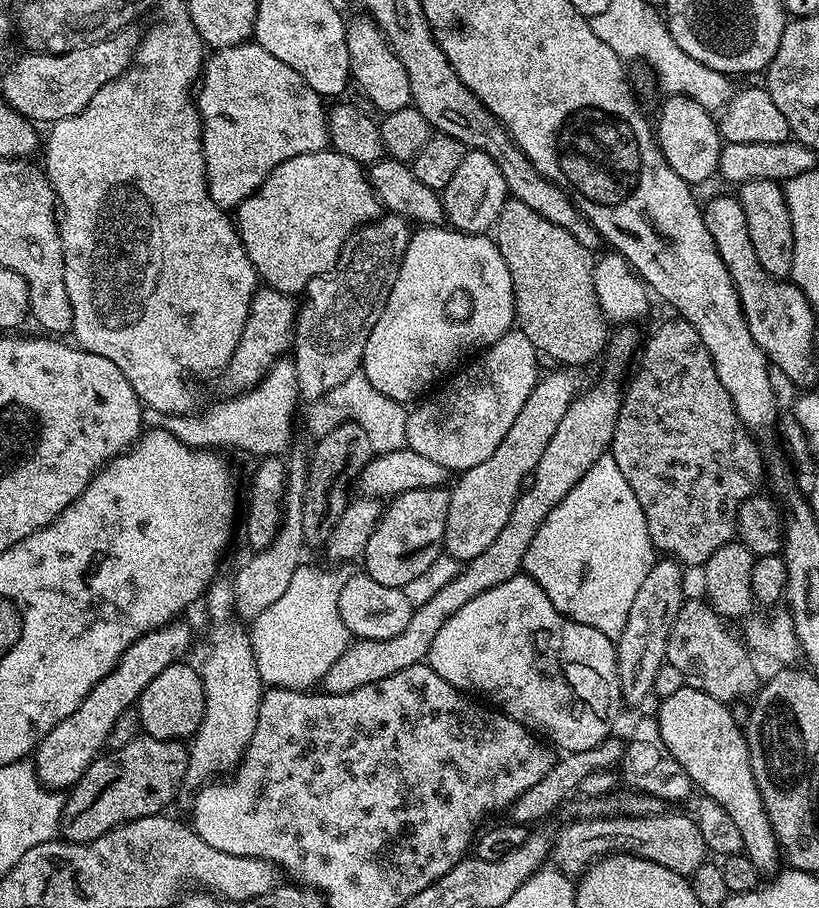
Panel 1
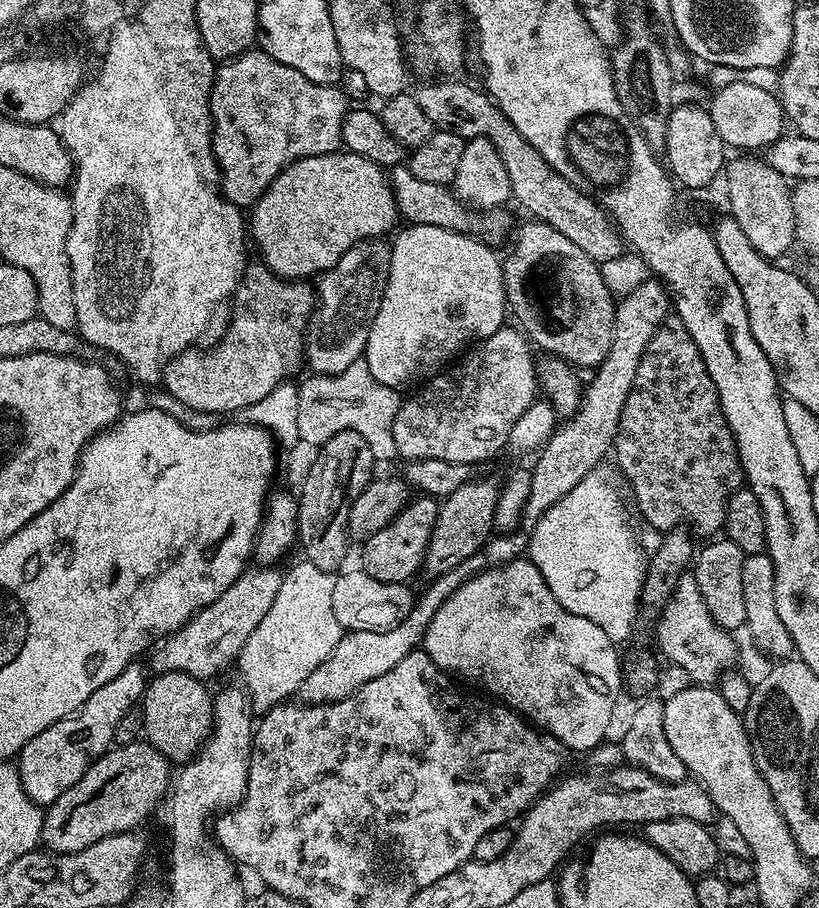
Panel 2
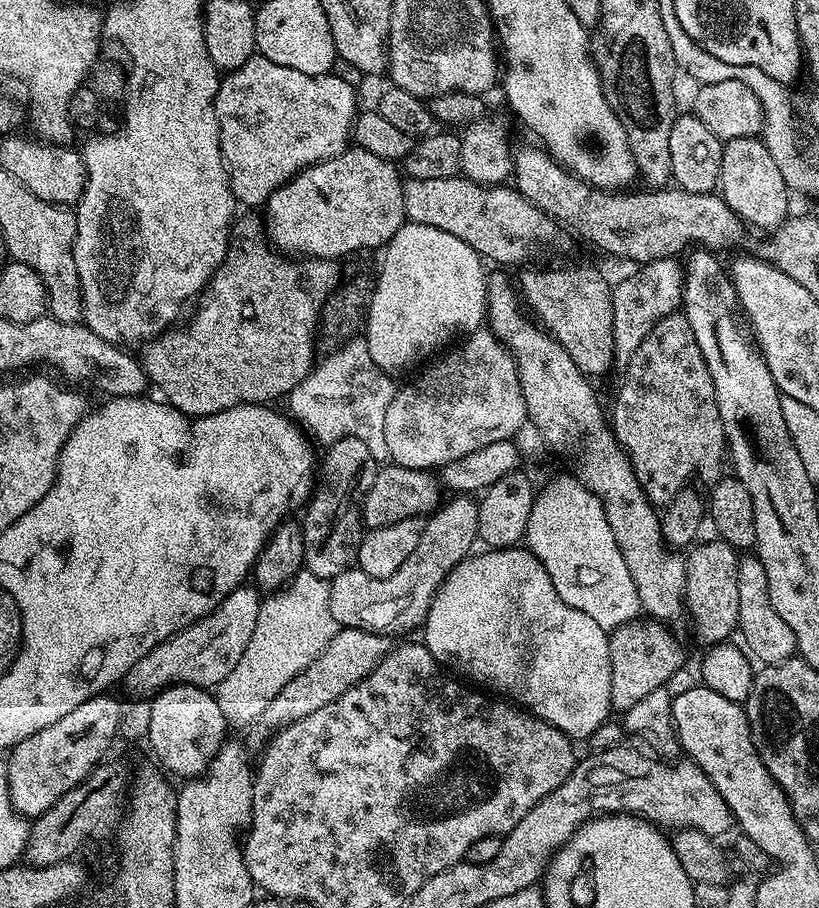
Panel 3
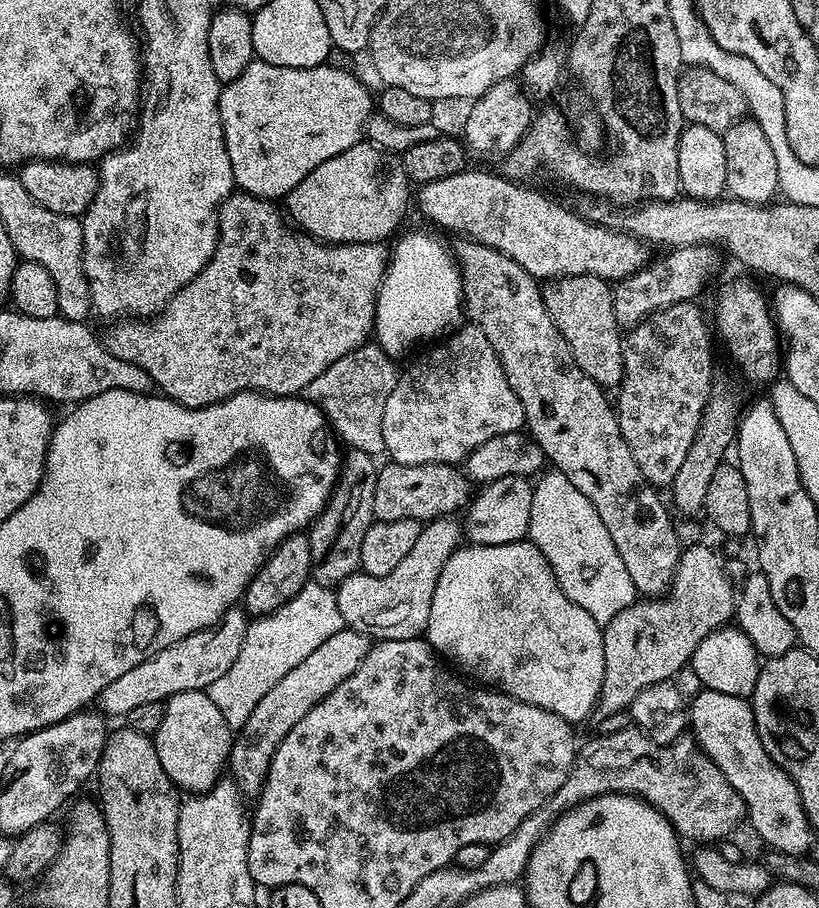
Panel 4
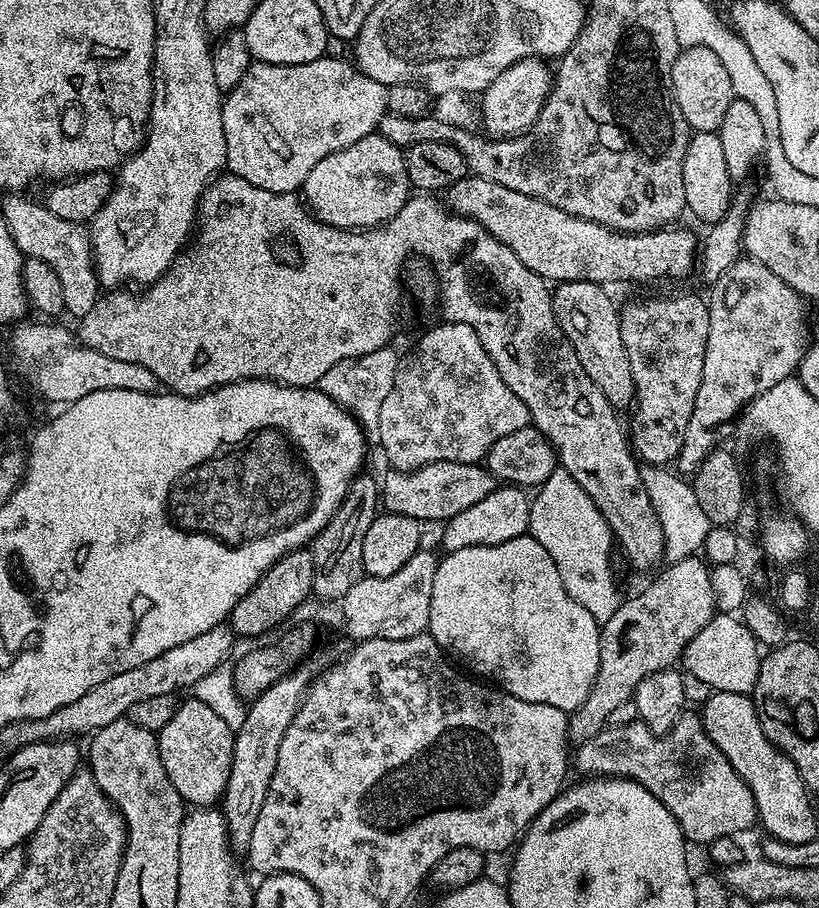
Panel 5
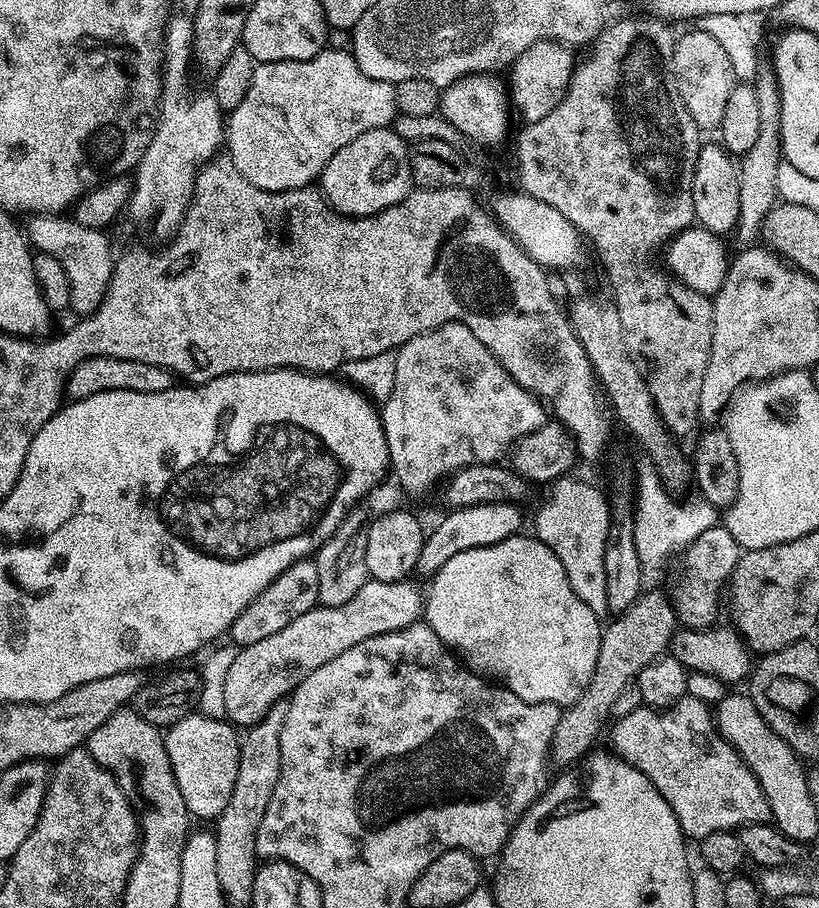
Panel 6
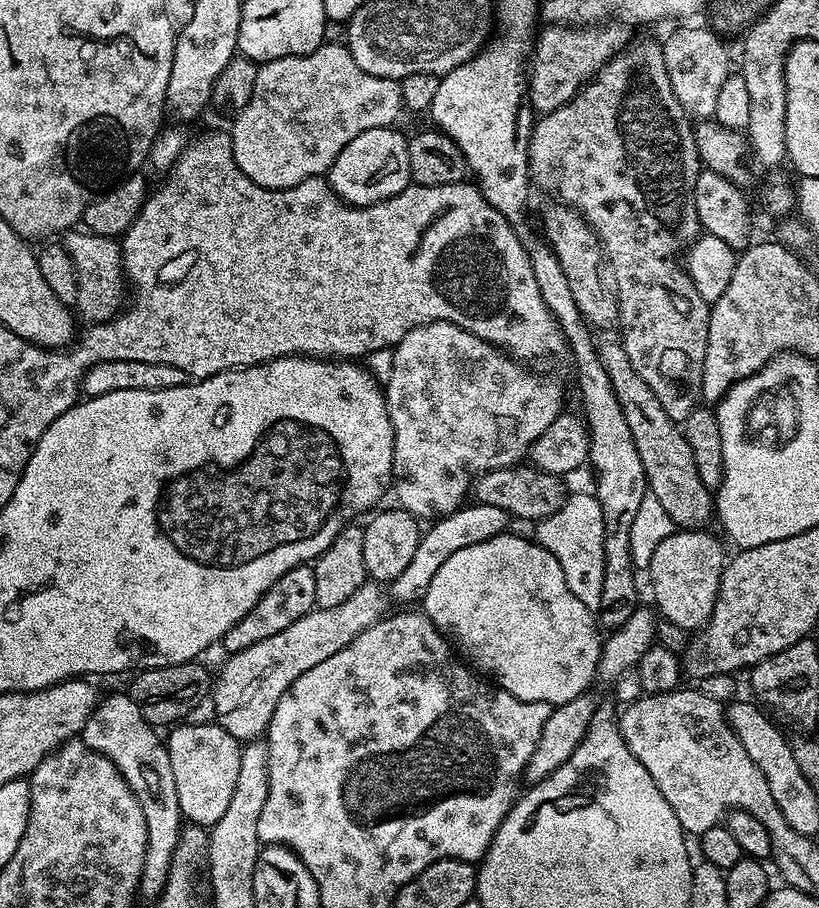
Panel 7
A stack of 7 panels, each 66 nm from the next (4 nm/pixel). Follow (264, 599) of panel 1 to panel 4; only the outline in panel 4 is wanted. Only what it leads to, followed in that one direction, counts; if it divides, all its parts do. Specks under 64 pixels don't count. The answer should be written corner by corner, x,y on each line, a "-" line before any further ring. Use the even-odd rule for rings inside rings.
243,607
229,608
214,626
190,634
182,638
182,642
173,642
158,650
158,654
146,658
146,662
138,662
134,670
126,670
126,674
114,678
114,682
100,692
99,711
108,718
127,718
130,710
146,706
146,702
163,702
186,690
207,690
211,684
218,682
218,678
222,678
222,674
226,674
226,670
230,670
230,666
234,666
234,658
238,658
238,650
242,650
242,638
246,638
249,623

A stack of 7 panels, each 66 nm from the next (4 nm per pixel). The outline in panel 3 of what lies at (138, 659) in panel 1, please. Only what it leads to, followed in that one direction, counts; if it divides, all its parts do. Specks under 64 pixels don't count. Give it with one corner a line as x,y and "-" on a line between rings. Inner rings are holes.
101,694
82,702
82,706
70,710
66,718
58,718
46,730
38,730
38,734
30,734
30,738
18,742
6,760
14,811
25,818
41,816
62,794
85,780
109,755
108,747
120,730
121,711
121,701
116,701
112,694

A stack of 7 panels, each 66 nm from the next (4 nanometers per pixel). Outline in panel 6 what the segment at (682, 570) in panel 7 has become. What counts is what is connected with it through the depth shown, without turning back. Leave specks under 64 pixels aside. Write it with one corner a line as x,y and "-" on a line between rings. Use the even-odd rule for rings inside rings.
717,524
700,534
691,543
691,546
683,551
682,566
686,575
681,578
678,584
678,591
672,594
677,621
683,627
707,628
717,621
715,618
720,588
731,577
741,555
740,544
734,541
730,532
722,524

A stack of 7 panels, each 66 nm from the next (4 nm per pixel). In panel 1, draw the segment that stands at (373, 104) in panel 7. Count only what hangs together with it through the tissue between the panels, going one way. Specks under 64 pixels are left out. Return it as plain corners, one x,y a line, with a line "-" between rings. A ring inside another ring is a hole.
258,43
215,49
207,57
194,99
200,111
208,193
219,208
236,209
282,162
329,147
325,101

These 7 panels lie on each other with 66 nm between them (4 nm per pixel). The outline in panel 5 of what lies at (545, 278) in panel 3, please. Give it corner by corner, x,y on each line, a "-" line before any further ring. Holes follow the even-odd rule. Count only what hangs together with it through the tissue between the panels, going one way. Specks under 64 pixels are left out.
566,280
557,283
552,292
554,318
562,334
566,334
570,346
574,346
574,354
578,354
582,370
590,374
590,382
606,394
608,405
617,410
631,409
636,398
634,374
630,374
630,358
626,354
626,346
622,346
618,304
604,291
594,282

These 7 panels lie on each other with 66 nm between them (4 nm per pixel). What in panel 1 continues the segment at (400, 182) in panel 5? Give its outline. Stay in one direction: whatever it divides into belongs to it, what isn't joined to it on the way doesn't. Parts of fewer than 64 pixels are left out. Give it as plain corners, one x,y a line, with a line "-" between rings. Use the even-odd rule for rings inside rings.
325,150
298,154
298,158
290,158
278,165
259,190
234,209
234,223
257,277
267,287
279,292
300,294
311,280
326,274
326,270
338,262
338,254
350,234
363,224
371,224
381,212
380,200
370,186
365,165
354,162
354,158
346,158
346,154

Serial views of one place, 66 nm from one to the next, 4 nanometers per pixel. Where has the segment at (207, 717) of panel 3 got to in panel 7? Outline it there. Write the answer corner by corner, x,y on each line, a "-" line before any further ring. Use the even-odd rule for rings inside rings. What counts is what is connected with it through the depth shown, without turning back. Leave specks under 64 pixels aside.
181,722
171,729
166,736
168,753
170,754
170,766
174,770
174,786
178,789
178,806
180,815
188,824
199,824
201,828
208,830
222,818
223,812
230,803
230,797
234,795
234,786
238,782
238,766
242,766
240,750
241,741
235,740
221,724
190,724

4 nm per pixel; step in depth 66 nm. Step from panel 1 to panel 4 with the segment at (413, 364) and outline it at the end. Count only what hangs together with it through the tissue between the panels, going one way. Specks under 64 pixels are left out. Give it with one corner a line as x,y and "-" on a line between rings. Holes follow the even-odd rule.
406,232
395,241
396,245
391,245
388,269
384,271
384,281
380,283
380,293
376,296
374,340
393,358
406,355
415,344
420,344
423,340
432,342
451,333
466,316
460,265
453,249
447,248
438,237
431,236
428,232

